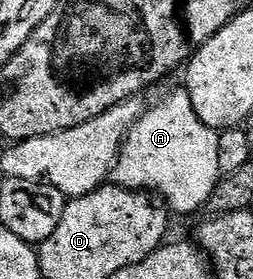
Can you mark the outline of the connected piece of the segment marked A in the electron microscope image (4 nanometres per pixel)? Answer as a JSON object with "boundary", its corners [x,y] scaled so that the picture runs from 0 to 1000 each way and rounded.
{"boundary":[[[727,319],[684,326],[625,384],[593,380],[542,444],[510,466],[478,556],[447,599],[443,652],[470,670],[506,670],[514,685],[585,685],[660,720],[672,760],[747,771],[759,756],[806,746],[834,692],[858,670],[858,645],[877,638],[866,606],[866,480],[838,470],[771,405],[755,376],[747,330]]]}

